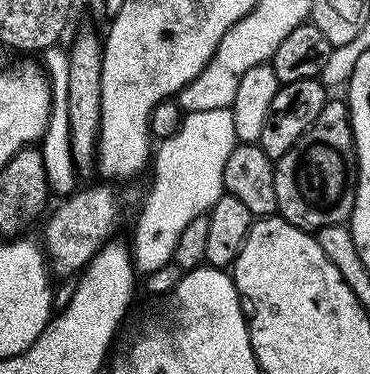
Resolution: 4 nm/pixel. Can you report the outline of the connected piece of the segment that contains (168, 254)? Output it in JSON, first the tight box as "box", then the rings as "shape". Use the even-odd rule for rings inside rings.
{"box":[130,107,237,277],"shape":[[[231,107],[189,111],[181,118],[180,128],[174,134],[159,140],[154,151],[154,162],[150,167],[154,177],[152,189],[140,207],[140,216],[136,219],[136,228],[132,231],[132,243],[130,242],[132,265],[141,276],[147,277],[156,269],[162,269],[162,265],[171,263],[174,248],[182,238],[186,225],[190,225],[190,221],[194,221],[200,215],[207,215],[221,195],[225,194],[222,169],[226,169],[226,157],[230,157],[237,142]]]}

